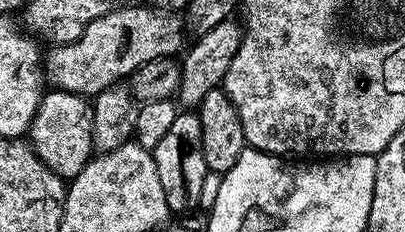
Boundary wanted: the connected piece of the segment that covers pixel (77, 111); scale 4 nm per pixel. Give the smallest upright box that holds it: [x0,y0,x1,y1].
[27,89,94,181]

